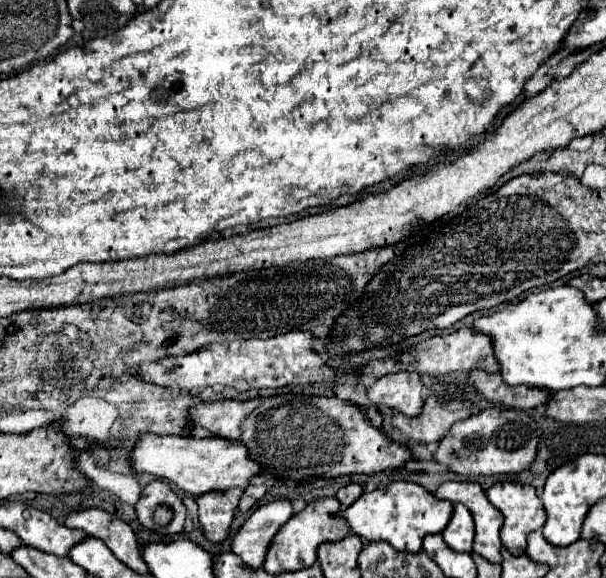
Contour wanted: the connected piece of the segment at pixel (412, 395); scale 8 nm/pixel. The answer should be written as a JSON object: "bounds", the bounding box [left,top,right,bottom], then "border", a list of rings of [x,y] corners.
{"bounds":[368,373,422,417],"border":[[[392,373],[380,377],[368,387],[368,399],[372,405],[386,405],[408,417],[416,417],[422,411],[422,381],[416,373]]]}

